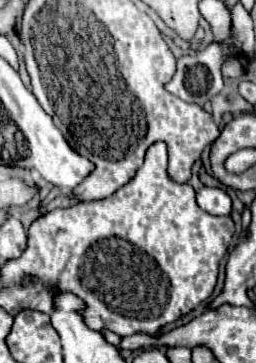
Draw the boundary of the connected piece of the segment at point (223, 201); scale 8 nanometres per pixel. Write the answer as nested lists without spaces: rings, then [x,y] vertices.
[[[202,187],[196,193],[196,201],[204,211],[208,211],[212,215],[228,215],[232,211],[232,201],[224,189]]]

